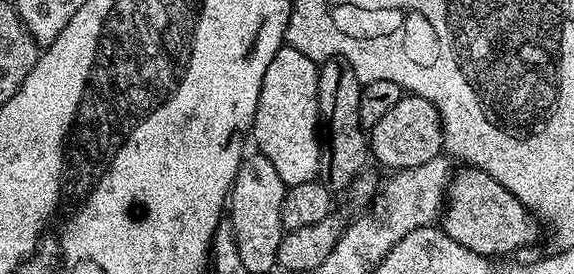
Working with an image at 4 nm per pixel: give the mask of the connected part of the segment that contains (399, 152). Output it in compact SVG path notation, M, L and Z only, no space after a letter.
M403 95L394 107L377 120L368 131L368 153L386 168L386 171L420 167L428 159L436 159L444 149L442 116L436 106L423 97Z

